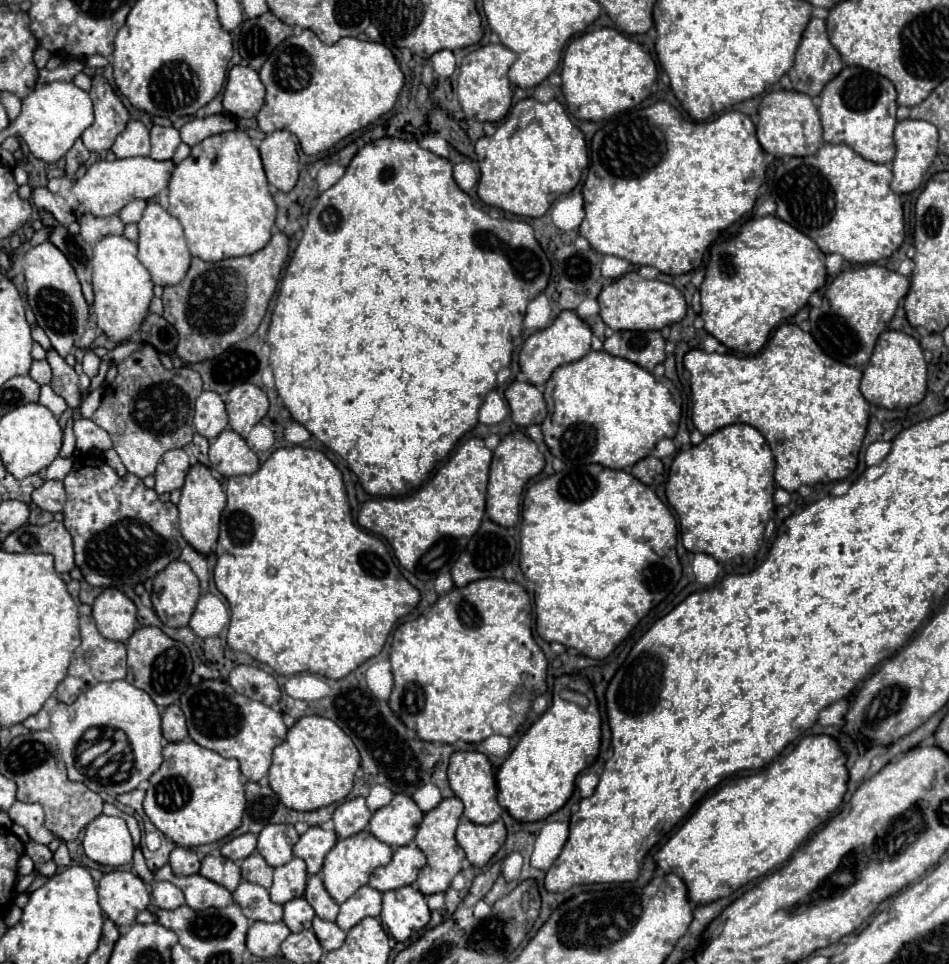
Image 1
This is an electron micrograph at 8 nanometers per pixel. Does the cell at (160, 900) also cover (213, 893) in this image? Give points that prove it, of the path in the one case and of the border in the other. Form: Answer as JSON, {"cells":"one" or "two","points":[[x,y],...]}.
{"cells":"two","points":[[155,881],[172,882],[172,884],[175,884],[176,886],[178,886],[178,888],[181,888],[185,896],[185,903]]}

